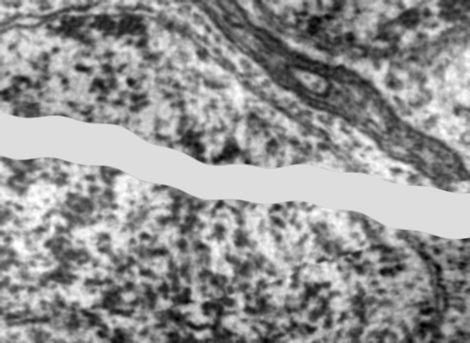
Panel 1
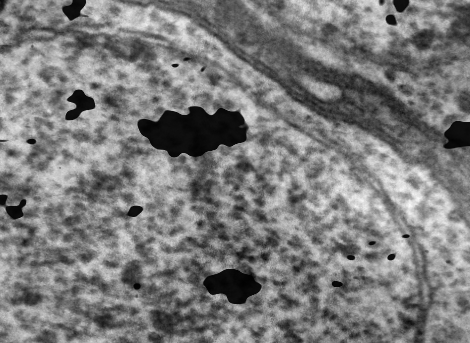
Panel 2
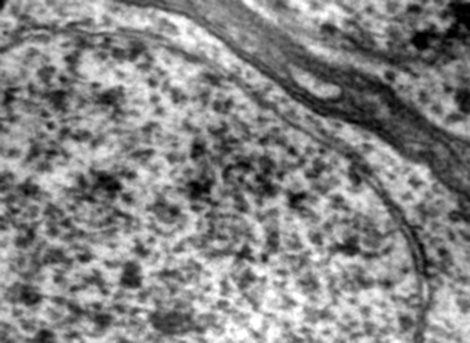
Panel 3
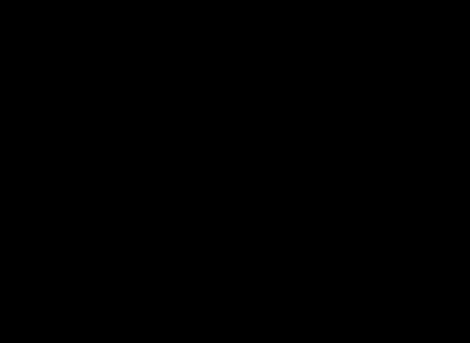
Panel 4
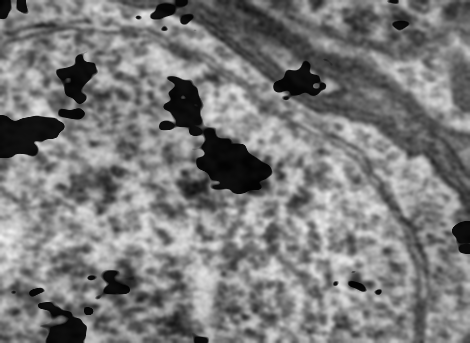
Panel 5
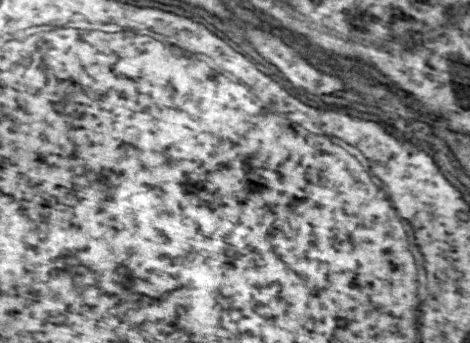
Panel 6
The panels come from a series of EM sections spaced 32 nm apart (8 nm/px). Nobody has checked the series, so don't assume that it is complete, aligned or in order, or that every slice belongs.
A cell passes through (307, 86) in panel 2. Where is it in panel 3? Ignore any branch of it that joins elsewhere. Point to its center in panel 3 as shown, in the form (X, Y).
(323, 90)

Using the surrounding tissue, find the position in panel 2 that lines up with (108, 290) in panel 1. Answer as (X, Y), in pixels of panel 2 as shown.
(129, 265)

